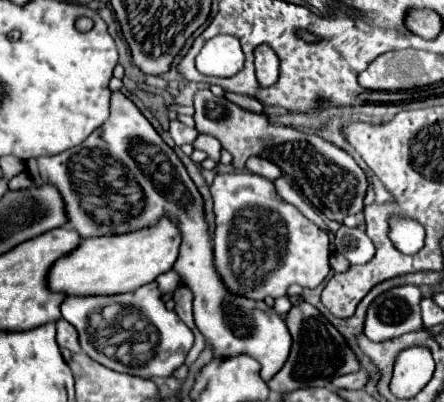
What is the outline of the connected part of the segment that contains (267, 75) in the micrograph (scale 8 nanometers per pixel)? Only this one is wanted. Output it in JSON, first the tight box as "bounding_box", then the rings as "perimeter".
{"bounding_box":[254,44,280,88],"perimeter":[[[260,44],[254,50],[254,56],[256,56],[256,78],[258,84],[262,88],[271,86],[278,79],[278,66],[280,66],[280,60],[278,60],[276,52],[268,44]]]}

